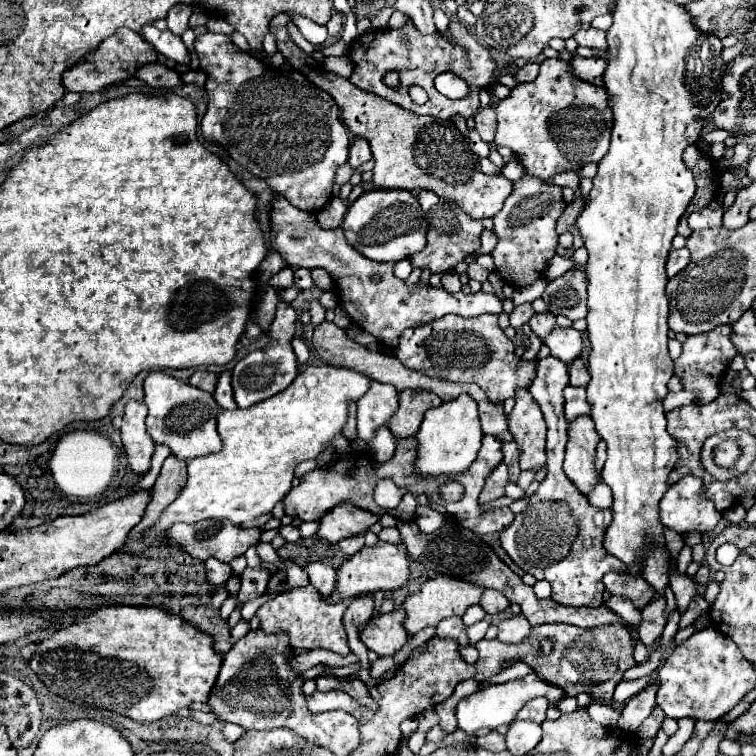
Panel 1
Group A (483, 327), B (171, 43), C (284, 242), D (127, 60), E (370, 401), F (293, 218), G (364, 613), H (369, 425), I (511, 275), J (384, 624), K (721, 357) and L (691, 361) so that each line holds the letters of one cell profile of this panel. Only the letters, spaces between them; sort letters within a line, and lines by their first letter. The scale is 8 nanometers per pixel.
A
B
C F
D
E H
G
I
J
K L

